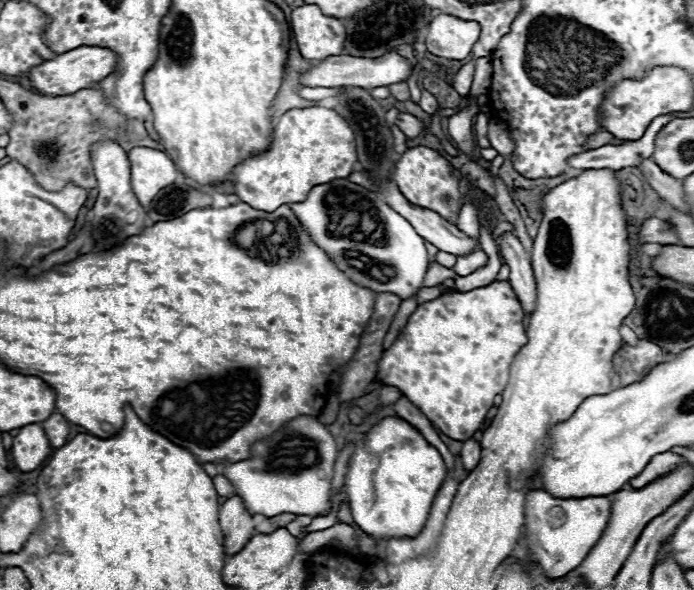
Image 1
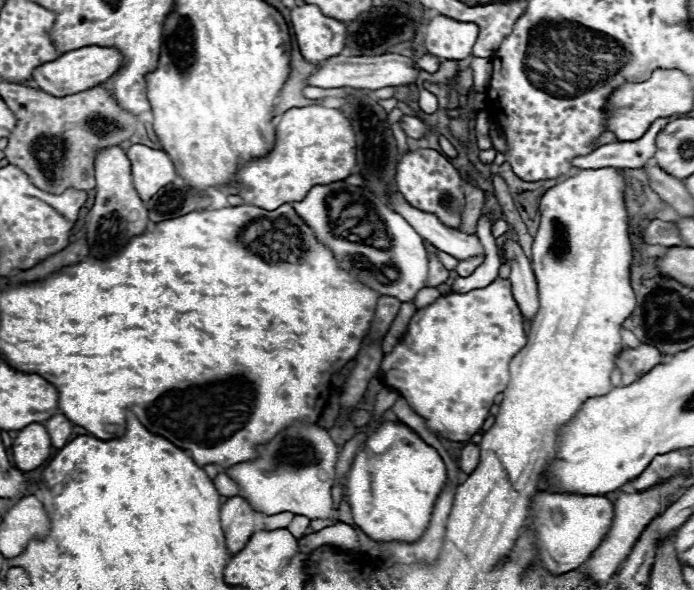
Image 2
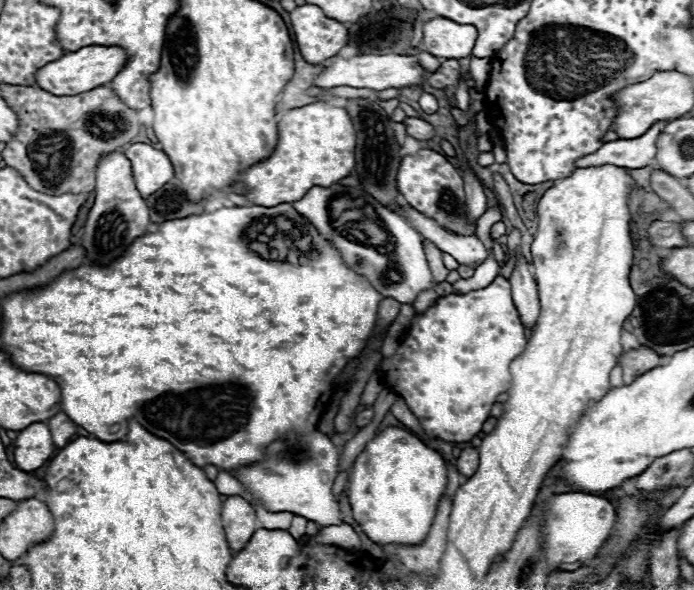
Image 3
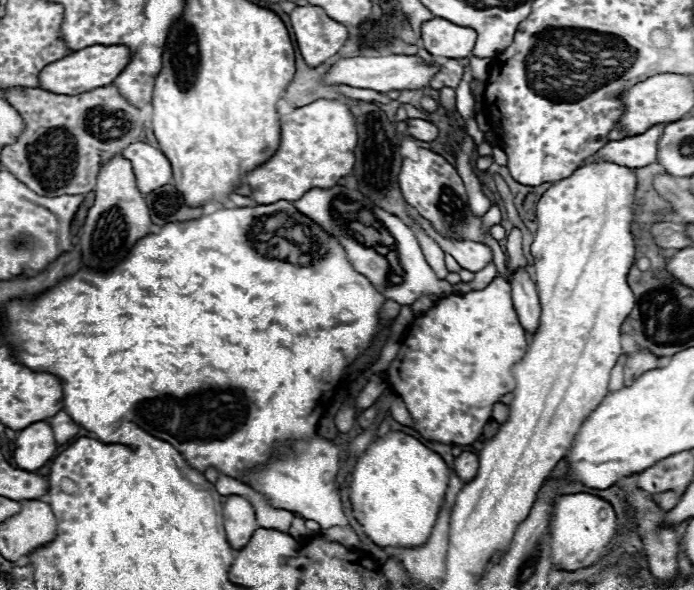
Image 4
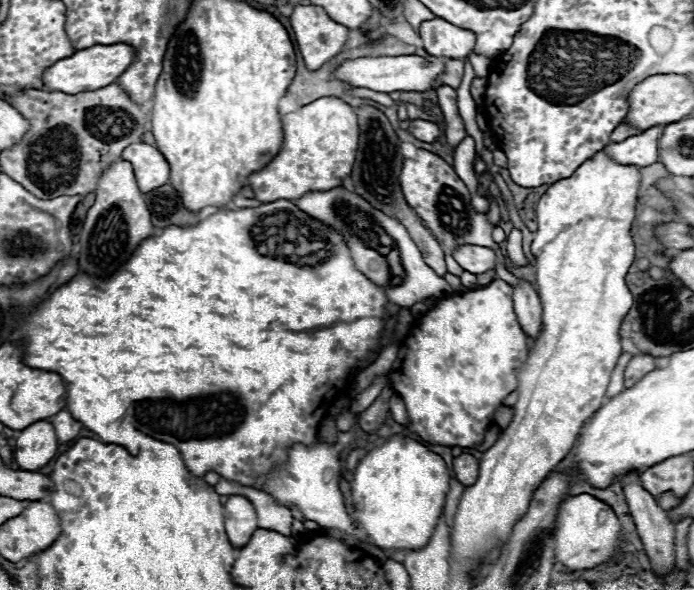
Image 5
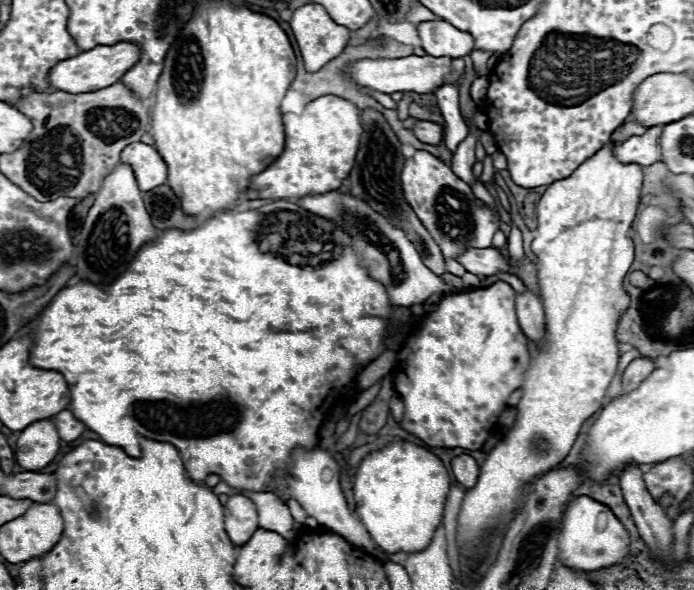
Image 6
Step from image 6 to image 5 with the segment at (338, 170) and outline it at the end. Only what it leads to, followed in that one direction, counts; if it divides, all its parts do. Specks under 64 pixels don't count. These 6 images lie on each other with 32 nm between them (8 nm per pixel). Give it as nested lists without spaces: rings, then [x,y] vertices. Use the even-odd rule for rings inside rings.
[[[318,98],[298,112],[282,116],[282,130],[284,140],[278,156],[248,176],[254,200],[264,204],[280,198],[298,200],[312,190],[332,190],[350,176],[358,146],[358,120],[352,106],[340,98]]]

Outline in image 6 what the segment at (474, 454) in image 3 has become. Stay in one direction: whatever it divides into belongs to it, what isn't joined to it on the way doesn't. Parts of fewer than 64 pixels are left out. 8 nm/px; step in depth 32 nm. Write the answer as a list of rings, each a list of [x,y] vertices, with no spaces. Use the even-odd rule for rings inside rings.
[[[462,454],[452,458],[452,472],[456,476],[456,480],[464,486],[464,488],[472,488],[478,480],[478,464],[472,456]]]

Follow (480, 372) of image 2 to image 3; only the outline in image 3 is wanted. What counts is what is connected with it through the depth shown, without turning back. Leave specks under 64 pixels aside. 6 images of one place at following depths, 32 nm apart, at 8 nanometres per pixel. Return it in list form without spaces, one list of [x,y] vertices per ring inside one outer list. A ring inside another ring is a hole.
[[[498,276],[490,286],[466,294],[450,294],[438,298],[428,310],[412,318],[410,330],[398,350],[384,360],[382,372],[388,386],[406,400],[408,408],[422,422],[428,436],[446,442],[470,442],[480,434],[482,424],[490,416],[496,396],[510,388],[510,362],[526,348],[526,332],[514,300],[510,296],[510,282]]]

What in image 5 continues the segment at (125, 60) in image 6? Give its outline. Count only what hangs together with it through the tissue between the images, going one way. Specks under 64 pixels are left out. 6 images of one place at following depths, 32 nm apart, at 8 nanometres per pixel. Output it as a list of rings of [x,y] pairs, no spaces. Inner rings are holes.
[[[112,44],[112,46],[90,46],[84,50],[74,52],[74,56],[62,58],[56,64],[52,64],[50,68],[44,70],[42,80],[44,80],[44,88],[50,92],[66,92],[66,94],[80,94],[80,92],[88,92],[88,90],[98,90],[104,86],[110,86],[116,82],[116,78],[132,64],[134,60],[134,48],[128,44]]]

